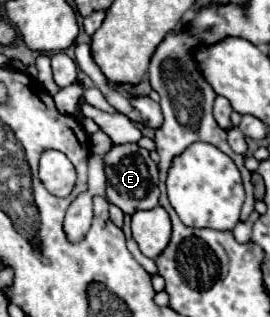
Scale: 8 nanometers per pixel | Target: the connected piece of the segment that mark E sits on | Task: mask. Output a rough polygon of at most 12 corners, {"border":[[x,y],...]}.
{"border":[[133,144],[105,154],[107,200],[125,214],[159,202],[157,166]]}

